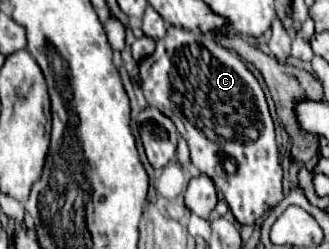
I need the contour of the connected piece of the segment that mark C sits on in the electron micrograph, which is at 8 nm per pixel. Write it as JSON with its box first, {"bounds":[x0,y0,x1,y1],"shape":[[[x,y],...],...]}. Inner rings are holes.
{"bounds":[137,25,283,225],"shape":[[[167,25],[167,35],[157,41],[155,51],[139,63],[137,73],[139,89],[147,103],[167,115],[181,137],[187,139],[191,149],[191,163],[223,193],[233,217],[241,225],[253,225],[267,209],[283,199],[281,179],[283,169],[279,163],[279,149],[275,141],[273,119],[267,109],[265,93],[247,65],[225,47],[219,47],[209,35],[199,29],[183,29],[175,25]],[[227,161],[235,163],[235,171],[227,169]]]}

